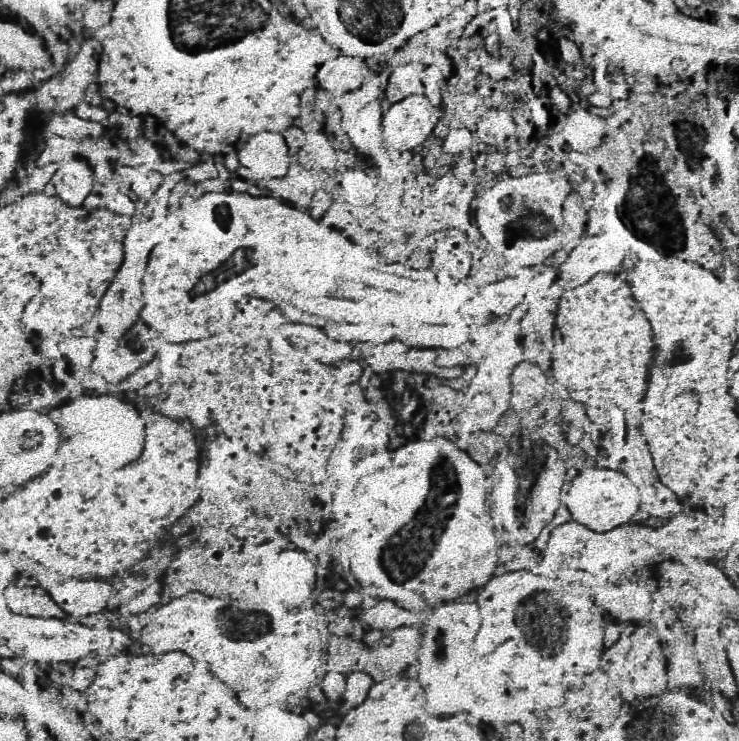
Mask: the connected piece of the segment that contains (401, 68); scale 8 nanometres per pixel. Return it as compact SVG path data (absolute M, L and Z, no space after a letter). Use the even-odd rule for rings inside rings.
M404 63L404 65L398 65L398 67L392 69L390 85L386 89L388 101L396 103L396 101L402 101L408 95L424 95L424 93L426 93L426 89L422 85L420 71L418 71L416 65Z

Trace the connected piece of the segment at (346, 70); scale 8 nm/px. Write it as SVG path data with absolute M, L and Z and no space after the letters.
M340 55L320 65L320 69L316 71L316 81L324 91L332 95L342 95L366 83L366 69L368 67L364 65L364 61Z

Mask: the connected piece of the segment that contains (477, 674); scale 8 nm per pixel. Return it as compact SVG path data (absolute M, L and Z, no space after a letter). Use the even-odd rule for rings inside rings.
M442 601L438 603L422 627L422 647L418 651L418 681L426 691L426 711L432 715L454 715L470 713L478 723L496 725L514 721L506 709L508 697L508 669L516 655L514 643L502 643L488 657L474 653L472 643L480 629L480 613L476 603Z

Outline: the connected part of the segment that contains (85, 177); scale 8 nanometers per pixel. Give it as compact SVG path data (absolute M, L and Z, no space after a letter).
M66 157L58 163L56 173L50 183L56 189L56 197L72 207L82 205L82 201L92 191L92 167L86 159Z

